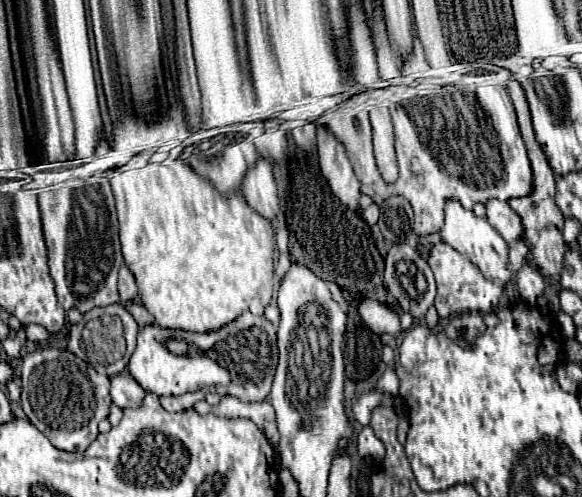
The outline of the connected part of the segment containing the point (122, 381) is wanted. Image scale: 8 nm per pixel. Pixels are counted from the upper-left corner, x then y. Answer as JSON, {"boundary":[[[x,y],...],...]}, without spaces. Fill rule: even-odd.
{"boundary":[[[117,374],[111,378],[111,402],[119,408],[135,408],[141,404],[145,390],[129,376]]]}

